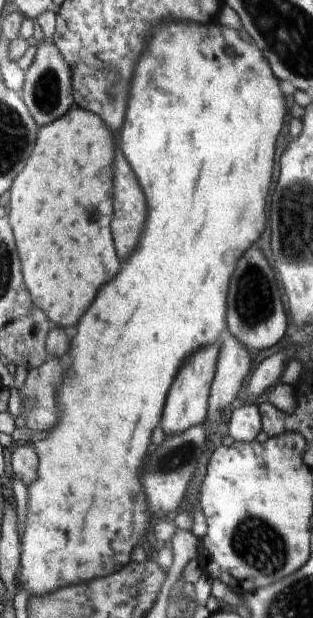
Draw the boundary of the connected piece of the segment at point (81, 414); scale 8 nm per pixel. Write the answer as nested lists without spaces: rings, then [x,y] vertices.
[[[163,21],[159,27],[153,29],[151,41],[147,41],[147,51],[141,53],[139,61],[135,63],[131,87],[127,91],[129,91],[129,103],[125,111],[125,123],[116,134],[116,144],[121,149],[123,157],[129,162],[129,167],[135,171],[143,187],[143,193],[147,195],[149,217],[141,231],[137,249],[121,265],[121,271],[103,285],[95,301],[79,319],[77,335],[71,339],[71,351],[69,351],[71,365],[67,367],[65,379],[55,395],[57,407],[59,407],[59,421],[51,427],[45,439],[33,444],[35,453],[38,455],[39,471],[37,471],[37,479],[27,486],[29,503],[27,503],[27,517],[23,525],[25,531],[21,535],[21,569],[19,569],[21,585],[29,592],[29,595],[47,595],[65,585],[85,583],[103,575],[111,575],[131,561],[133,549],[145,537],[147,527],[150,525],[147,499],[139,483],[139,469],[147,455],[151,431],[157,427],[163,415],[169,387],[175,381],[175,375],[179,373],[179,367],[183,365],[183,361],[189,355],[193,355],[197,349],[215,343],[217,339],[220,339],[221,333],[227,329],[227,291],[229,291],[231,273],[235,269],[237,259],[253,241],[259,239],[267,223],[265,199],[273,181],[271,174],[275,165],[275,142],[285,121],[283,117],[286,114],[286,104],[284,94],[279,89],[279,80],[272,75],[265,55],[243,28],[230,28],[217,21],[212,23],[207,21],[203,25],[197,25],[193,21]]]

